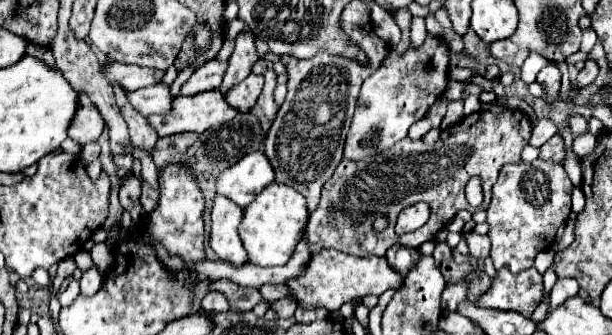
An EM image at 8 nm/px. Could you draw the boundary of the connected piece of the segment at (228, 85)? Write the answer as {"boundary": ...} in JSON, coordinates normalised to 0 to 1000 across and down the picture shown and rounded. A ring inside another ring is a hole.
{"boundary":[[[395,93],[389,110],[386,110],[386,146],[376,170],[376,194],[373,194],[373,212],[366,224],[366,242],[363,242],[363,260],[359,260],[359,278],[369,290],[369,278],[389,254],[392,242],[399,242],[408,212],[412,212],[412,194],[422,182],[425,170],[418,164],[418,140],[415,140],[415,104]]]}

